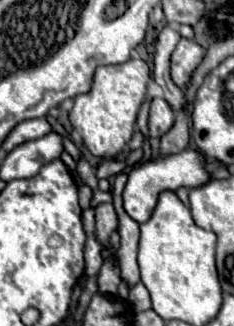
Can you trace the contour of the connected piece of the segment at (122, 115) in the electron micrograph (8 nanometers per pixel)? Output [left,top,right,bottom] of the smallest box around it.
[69,58,151,156]

